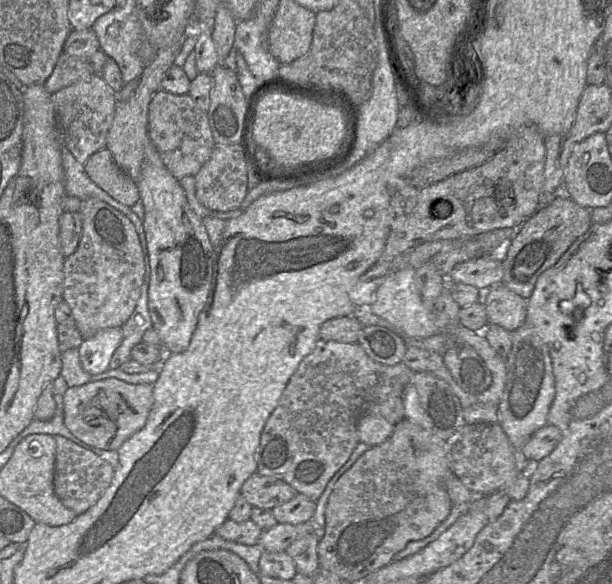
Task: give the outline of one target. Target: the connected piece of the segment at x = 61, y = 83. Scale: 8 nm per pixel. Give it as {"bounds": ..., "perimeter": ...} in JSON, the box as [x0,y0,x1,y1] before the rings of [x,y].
{"bounds":[44,51,96,94],"perimeter":[[[62,51],[51,75],[45,81],[44,87],[47,92],[53,94],[69,85],[86,80],[94,74],[96,73],[90,61],[82,60]]]}

